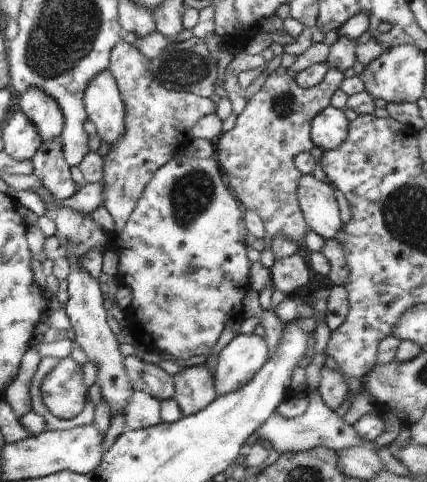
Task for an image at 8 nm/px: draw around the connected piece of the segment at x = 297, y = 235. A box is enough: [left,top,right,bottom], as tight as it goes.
[212,65,344,244]

